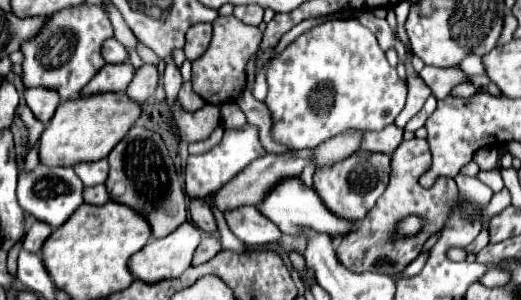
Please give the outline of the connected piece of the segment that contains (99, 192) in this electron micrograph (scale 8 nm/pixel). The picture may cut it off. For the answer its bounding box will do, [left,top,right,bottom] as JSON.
[83,127,187,237]

